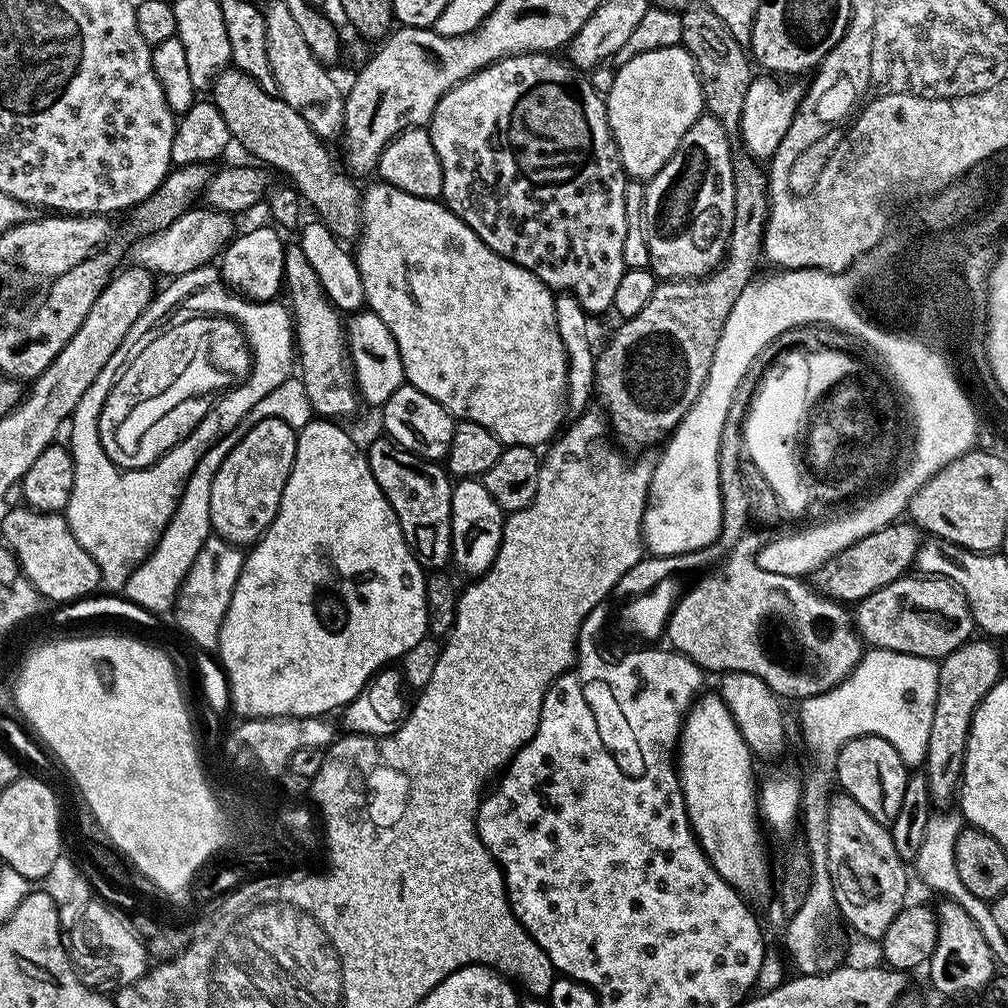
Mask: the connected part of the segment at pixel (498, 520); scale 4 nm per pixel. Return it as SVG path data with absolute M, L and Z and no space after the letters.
M476 478L459 479L451 494L451 544L454 564L474 578L485 574L500 549L505 513Z

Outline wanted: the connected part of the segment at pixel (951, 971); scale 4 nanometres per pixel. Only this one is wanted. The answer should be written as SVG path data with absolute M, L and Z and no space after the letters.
M943 899L937 905L939 918L938 942L926 968L933 988L946 996L962 996L985 991L996 974L993 952L983 937L982 930L956 901Z

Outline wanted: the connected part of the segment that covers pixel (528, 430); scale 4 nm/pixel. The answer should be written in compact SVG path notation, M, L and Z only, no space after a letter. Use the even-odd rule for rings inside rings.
M375 182L362 192L360 197L360 223L362 225L358 239L355 241L354 261L362 282L364 303L382 322L386 322L386 330L394 334L394 342L398 342L398 354L402 358L404 379L413 384L422 394L430 394L434 402L438 402L457 421L469 420L478 422L478 426L486 426L490 434L500 439L501 445L521 444L523 447L535 449L538 444L547 445L561 431L564 420L564 395L570 391L568 383L568 352L562 344L556 325L556 296L553 289L547 288L530 270L521 268L512 260L499 256L462 218L458 218L439 199L427 196L406 194L390 184Z

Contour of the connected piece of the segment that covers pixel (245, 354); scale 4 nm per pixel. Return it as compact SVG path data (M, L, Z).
M188 316L171 326L165 327L162 334L156 334L156 344L132 364L132 372L120 380L120 388L112 392L112 400L108 400L108 408L104 408L104 420L100 420L100 432L104 432L104 448L108 448L109 456L128 456L128 452L134 454L136 438L146 430L152 428L162 418L170 418L175 408L183 406L187 400L195 396L205 397L209 391L208 384L213 376L216 386L225 388L245 379L247 373L245 366L252 364L252 354L246 343L246 333L235 322L214 322L212 316Z

